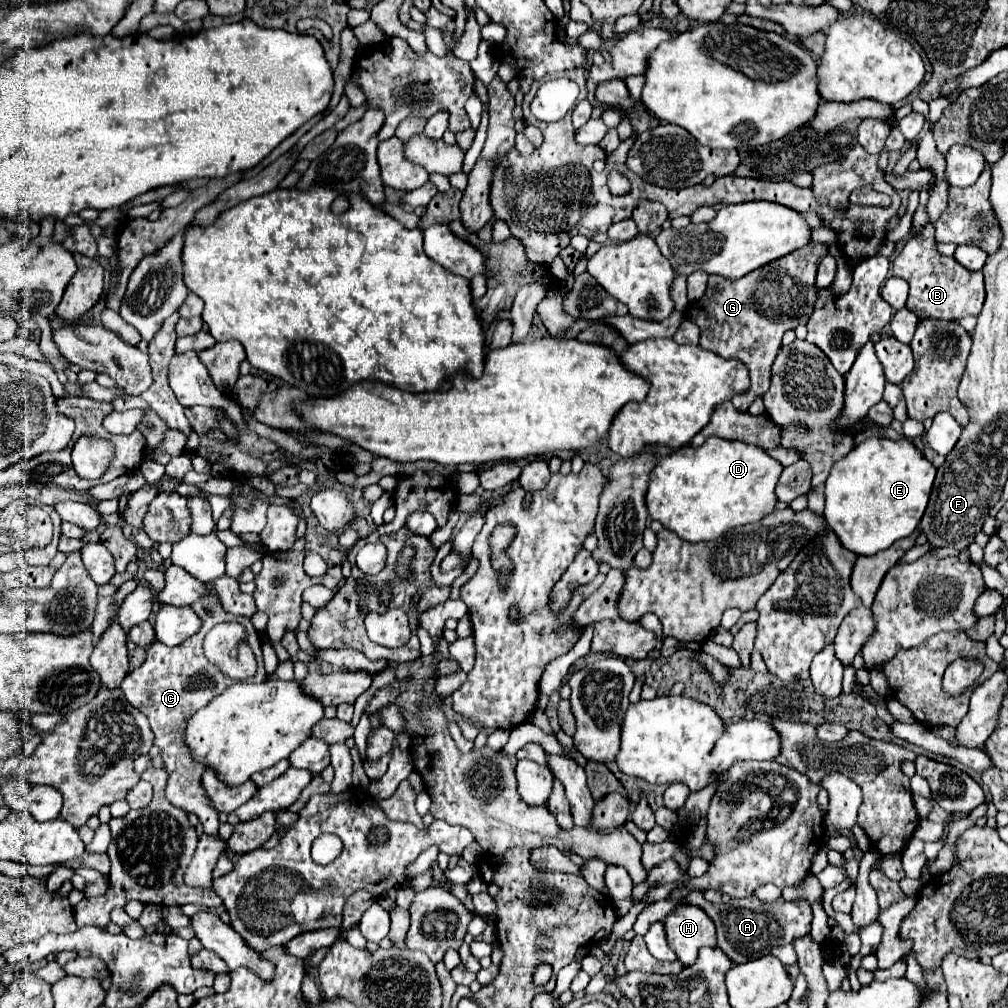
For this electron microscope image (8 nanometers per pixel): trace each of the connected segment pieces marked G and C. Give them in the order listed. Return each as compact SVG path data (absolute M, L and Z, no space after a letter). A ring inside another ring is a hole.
M811 243L799 251L793 251L777 261L773 261L769 267L761 267L761 269L755 269L751 273L747 273L743 279L735 279L735 283L731 283L729 279L723 279L719 275L711 275L709 277L709 283L707 283L707 291L705 295L691 305L691 311L689 311L689 317L699 325L701 329L701 347L707 349L707 351L713 351L721 357L737 357L741 359L749 371L751 371L751 387L745 395L735 395L733 397L733 405L739 409L739 411L747 411L747 407L753 403L755 397L759 395L765 395L765 391L769 389L769 379L771 379L771 365L777 357L777 351L781 347L781 339L783 339L783 333L787 329L795 329L799 323L805 323L813 311L813 303L815 303L815 273L817 273L817 265L819 265L819 259L823 259L823 255L829 253L829 247L825 243ZM777 273L781 275L787 275L791 277L799 291L793 291L793 295L797 293L797 307L787 307L787 291L757 291L759 283L765 279L765 275L769 275L769 279Z
M211 591L207 597L203 597L203 601L195 603L197 613L203 619L203 627L199 633L195 633L193 637L185 639L181 645L177 647L167 647L159 641L155 641L149 649L147 649L147 659L145 663L131 671L123 683L121 689L127 697L127 701L143 711L143 715L149 719L151 729L155 733L155 745L161 747L161 757L165 761L165 769L169 773L169 781L167 781L167 789L165 795L167 799L175 805L181 807L183 811L191 811L199 817L199 821L203 823L205 833L209 835L217 835L217 827L219 827L219 813L215 811L215 807L211 807L211 799L207 799L207 793L203 791L203 783L201 783L201 775L203 771L207 771L209 767L203 767L203 763L195 763L195 759L191 759L191 751L187 751L187 745L183 743L183 731L187 727L187 719L191 719L191 715L199 709L205 707L215 695L223 693L229 685L233 685L233 679L223 677L203 655L201 643L203 637L207 635L210 629L213 629L217 623L225 623L225 621L237 621L245 627L247 632L246 642L257 660L258 669L252 681L254 683L261 683L266 679L266 671L262 656L263 642L255 627L253 627L250 619L247 617L235 617L231 613L225 613L221 603L215 599L215 593Z

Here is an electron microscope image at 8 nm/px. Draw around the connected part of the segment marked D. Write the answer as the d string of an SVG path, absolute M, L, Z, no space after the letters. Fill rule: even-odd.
M709 437L699 449L685 447L681 451L669 453L661 457L661 461L655 465L651 471L651 483L645 495L649 515L665 529L675 531L681 539L699 543L699 541L715 541L719 535L727 533L729 529L747 525L747 523L757 523L771 511L775 511L777 505L777 495L775 487L779 483L783 465L769 457L761 447L755 447L751 443L743 441L729 441L721 437Z

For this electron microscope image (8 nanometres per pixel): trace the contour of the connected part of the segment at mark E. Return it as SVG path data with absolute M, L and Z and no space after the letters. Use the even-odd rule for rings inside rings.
M867 437L851 453L839 459L827 481L825 481L825 511L823 517L829 529L839 537L845 549L853 551L855 555L875 555L891 547L895 541L909 537L923 517L927 507L927 499L933 487L937 467L907 439L891 441L883 437Z

